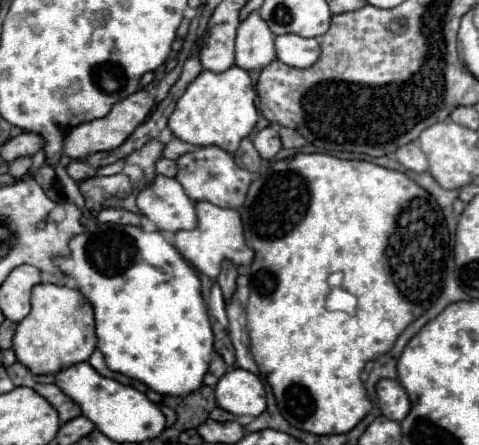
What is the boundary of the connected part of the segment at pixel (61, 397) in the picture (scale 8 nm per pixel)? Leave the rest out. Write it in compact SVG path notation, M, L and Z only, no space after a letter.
M39 383L39 385L35 385L35 391L41 393L57 409L61 421L69 421L69 419L75 419L77 415L81 415L79 405L71 397L67 397L57 385L53 385L53 383L51 385L43 385L43 383Z

